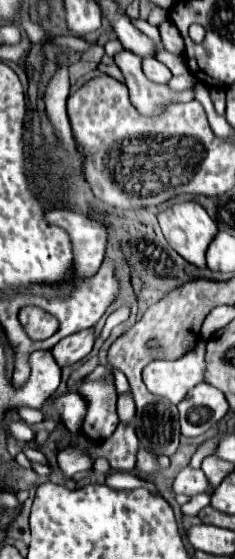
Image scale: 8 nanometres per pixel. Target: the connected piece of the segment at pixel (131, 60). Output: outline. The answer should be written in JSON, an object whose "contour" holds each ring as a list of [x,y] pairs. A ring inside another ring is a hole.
{"contour":[[[120,50],[114,56],[114,62],[120,66],[120,70],[126,76],[126,86],[130,90],[130,100],[136,106],[140,114],[158,114],[162,106],[170,102],[186,102],[194,98],[194,88],[184,90],[184,92],[172,92],[164,84],[154,84],[150,82],[142,68],[140,68],[140,56],[132,54],[130,50]]]}

